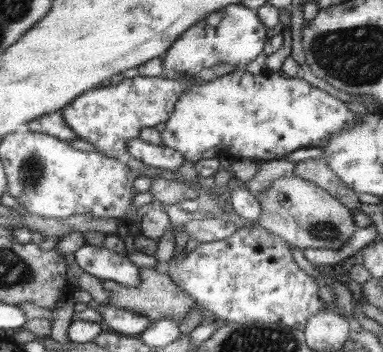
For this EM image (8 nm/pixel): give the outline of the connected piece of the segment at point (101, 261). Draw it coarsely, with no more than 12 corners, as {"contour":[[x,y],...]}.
{"contour":[[84,244],[71,259],[98,279],[139,285],[124,253]]}

